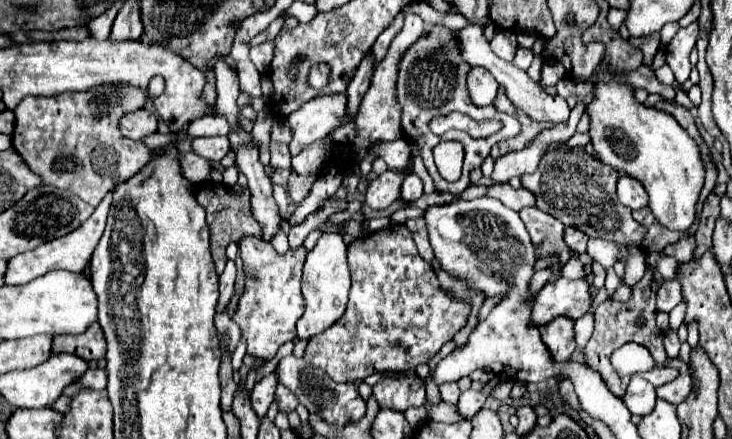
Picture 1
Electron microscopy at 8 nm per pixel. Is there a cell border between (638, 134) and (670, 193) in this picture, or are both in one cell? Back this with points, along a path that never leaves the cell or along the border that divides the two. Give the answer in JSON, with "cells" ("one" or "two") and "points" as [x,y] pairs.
{"cells":"one","points":[[670,180]]}

